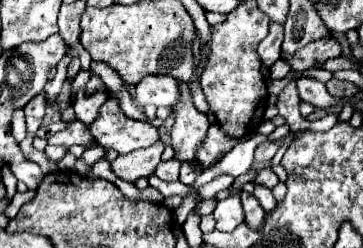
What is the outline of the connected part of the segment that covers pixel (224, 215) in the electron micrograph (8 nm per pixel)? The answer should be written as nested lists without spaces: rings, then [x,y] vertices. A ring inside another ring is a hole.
[[[228,196],[220,200],[214,208],[216,218],[216,230],[220,232],[232,232],[240,222],[244,222],[244,210],[238,196]]]

